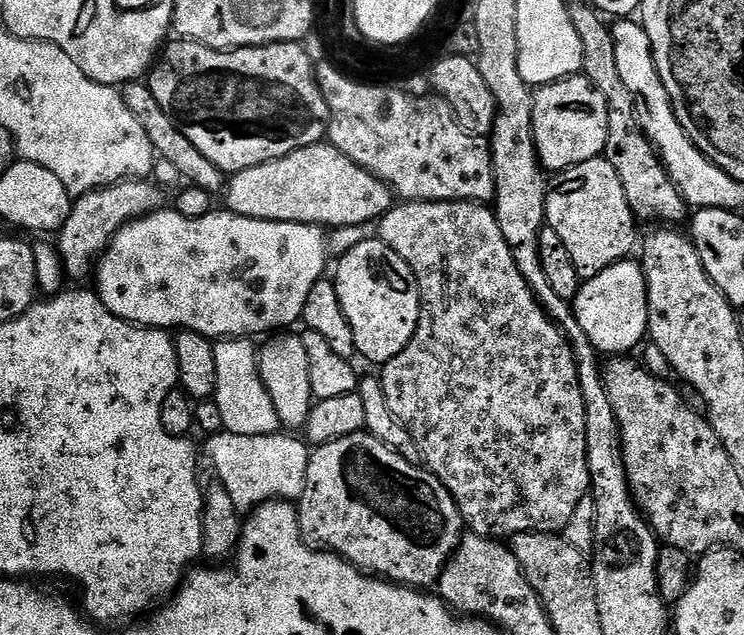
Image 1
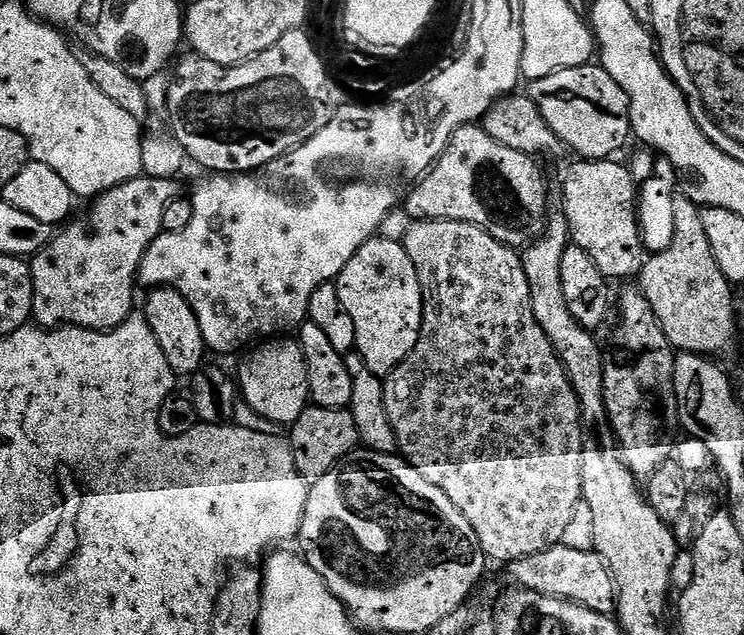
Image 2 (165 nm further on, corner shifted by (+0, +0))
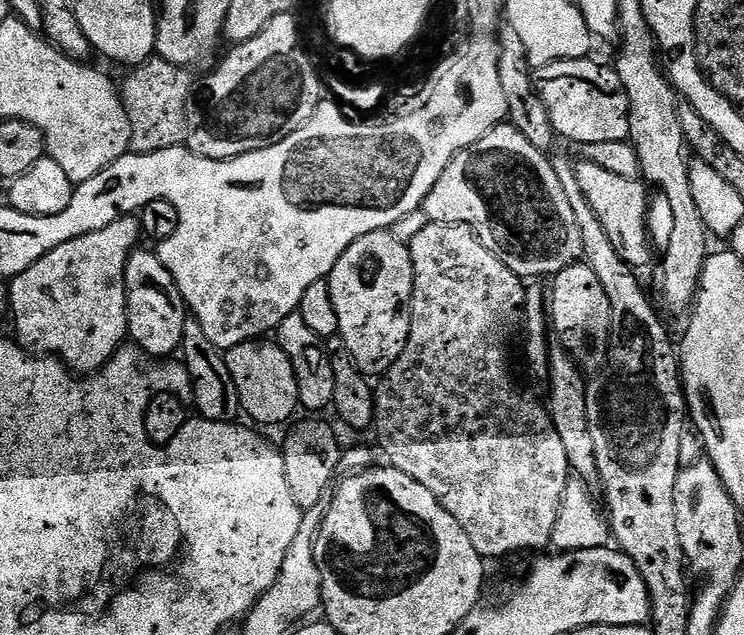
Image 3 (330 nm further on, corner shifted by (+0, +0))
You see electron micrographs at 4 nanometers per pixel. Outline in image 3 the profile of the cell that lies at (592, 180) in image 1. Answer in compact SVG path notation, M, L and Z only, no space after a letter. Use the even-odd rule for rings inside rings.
M580 162L575 165L578 186L582 186L582 194L586 194L586 202L590 202L590 208L594 214L598 214L598 222L602 222L602 227L606 229L606 234L618 250L618 254L627 262L630 267L643 270L648 263L651 265L652 248L648 245L648 192L643 188L640 180L627 180L617 178L610 174L610 170L602 170L602 166L594 166L594 162Z

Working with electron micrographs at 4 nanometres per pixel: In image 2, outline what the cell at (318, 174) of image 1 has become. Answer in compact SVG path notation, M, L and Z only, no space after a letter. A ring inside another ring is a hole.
M145 174L134 177L130 182L122 182L118 186L114 186L110 190L100 193L91 201L92 209L85 214L81 220L73 219L71 222L65 223L59 229L60 232L36 257L31 257L30 263L32 266L32 281L34 282L34 302L32 303L32 320L41 328L59 328L61 326L71 326L73 328L89 328L95 332L108 332L111 328L118 327L123 320L127 320L133 315L132 295L138 289L137 276L140 271L140 263L144 257L144 252L156 241L162 234L160 231L160 223L162 222L162 210L170 202L181 199L179 179L166 179L150 177Z

